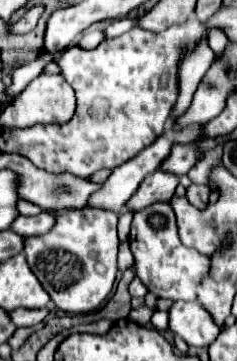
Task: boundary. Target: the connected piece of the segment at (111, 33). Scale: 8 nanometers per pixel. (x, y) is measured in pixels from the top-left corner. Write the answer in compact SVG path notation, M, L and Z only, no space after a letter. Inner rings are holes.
M125 17L122 20L114 20L104 31L105 38L114 38L128 32L136 26L137 18Z

